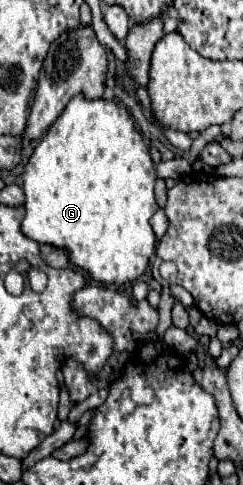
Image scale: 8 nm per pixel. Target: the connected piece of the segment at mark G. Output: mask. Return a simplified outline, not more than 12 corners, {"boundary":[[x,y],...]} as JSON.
{"boundary":[[75,96],[25,164],[21,232],[105,286],[155,252],[149,148]]}

